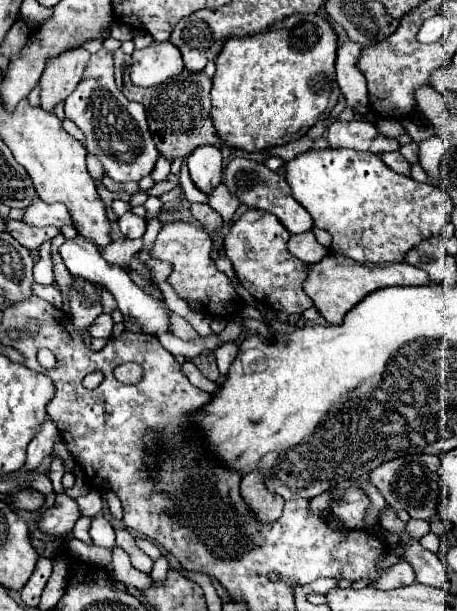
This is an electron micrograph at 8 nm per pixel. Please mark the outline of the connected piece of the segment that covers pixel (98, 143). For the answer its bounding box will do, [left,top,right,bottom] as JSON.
[65,50,159,182]

